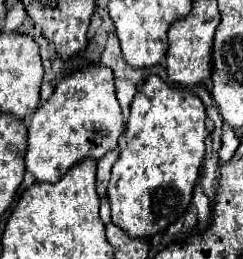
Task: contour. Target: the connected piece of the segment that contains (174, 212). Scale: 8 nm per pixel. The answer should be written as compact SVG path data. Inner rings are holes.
M151 75L139 87L131 103L131 115L125 129L127 147L121 151L119 161L113 165L113 173L107 189L107 197L111 201L111 217L117 227L127 231L131 237L151 237L167 229L181 215L185 215L205 155L205 137L209 135L205 127L205 119L207 119L205 107L197 95L169 87L157 75Z

